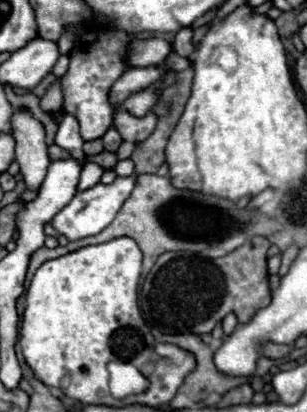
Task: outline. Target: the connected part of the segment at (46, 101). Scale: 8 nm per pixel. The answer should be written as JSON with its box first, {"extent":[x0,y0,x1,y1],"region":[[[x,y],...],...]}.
{"extent":[41,80,63,114],"region":[[[57,80],[55,84],[51,84],[47,94],[41,98],[41,110],[55,114],[55,110],[61,110],[61,106],[63,106],[63,96],[59,90],[59,80]]]}

